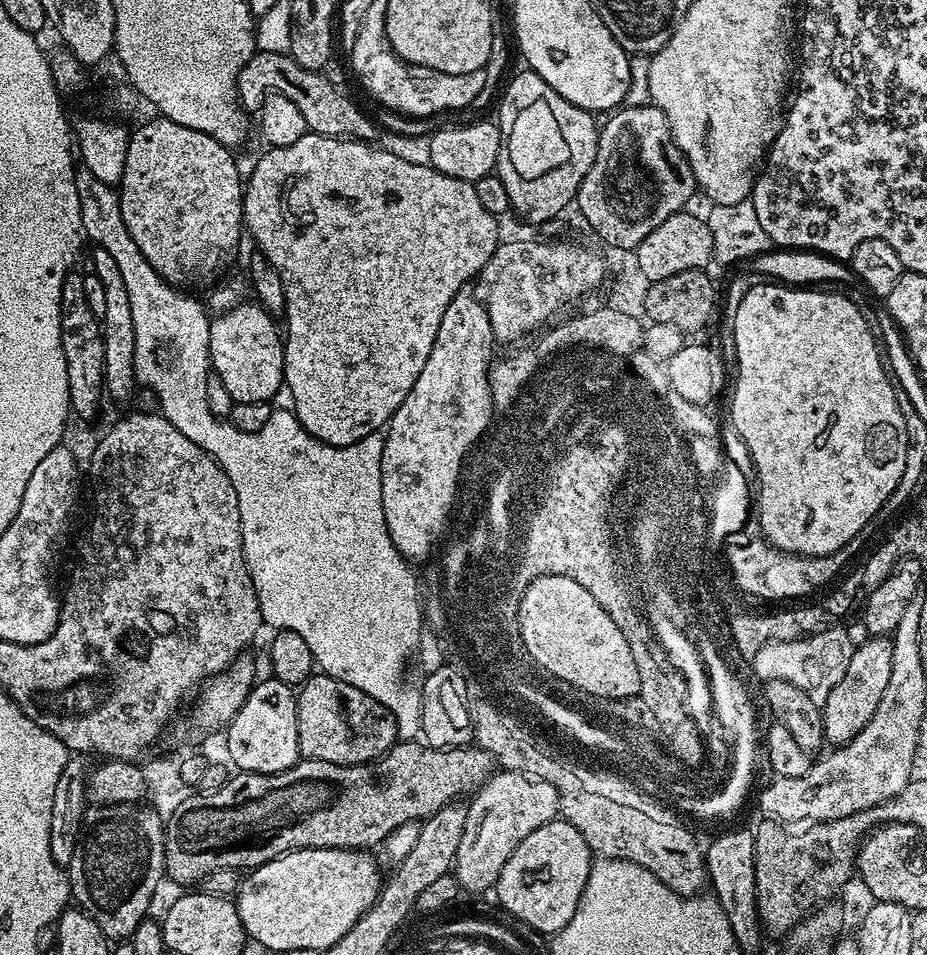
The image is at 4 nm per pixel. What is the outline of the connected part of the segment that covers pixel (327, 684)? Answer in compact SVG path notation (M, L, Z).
M313 674L299 685L296 697L296 717L298 718L298 746L306 760L321 760L335 764L372 764L383 758L397 743L396 716L387 708L384 700L375 700L370 692L358 690L333 676Z

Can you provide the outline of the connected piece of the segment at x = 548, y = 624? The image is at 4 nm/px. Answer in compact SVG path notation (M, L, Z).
M533 576L523 585L520 604L520 626L522 641L532 648L533 654L540 656L543 664L549 664L555 674L560 674L575 684L591 691L602 690L602 694L612 699L630 699L639 693L638 674L640 668L634 666L634 657L630 654L630 646L626 646L626 638L622 638L622 630L614 626L614 618L594 602L590 590L578 586L574 578L565 576Z

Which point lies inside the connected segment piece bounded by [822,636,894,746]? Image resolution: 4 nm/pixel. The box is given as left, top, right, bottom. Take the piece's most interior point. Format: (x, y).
(851, 704)

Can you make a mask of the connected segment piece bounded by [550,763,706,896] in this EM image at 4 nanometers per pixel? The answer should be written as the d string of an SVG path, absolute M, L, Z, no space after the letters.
M556 764L550 769L550 779L560 795L559 815L574 826L586 838L588 847L600 858L629 860L638 866L654 873L670 890L680 896L694 896L706 884L704 852L696 845L692 832L686 825L680 824L681 817L675 811L656 807L652 800L645 799L637 791L633 791L628 779L615 771L602 772L599 767L563 766Z

